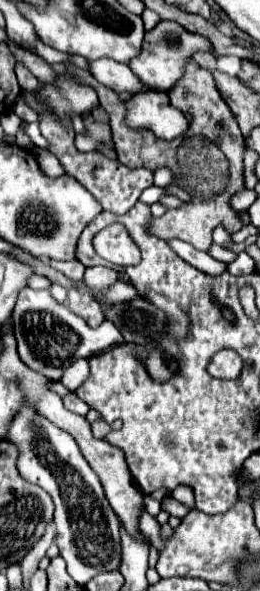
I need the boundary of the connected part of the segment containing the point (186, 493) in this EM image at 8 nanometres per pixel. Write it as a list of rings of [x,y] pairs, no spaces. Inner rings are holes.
[[[178,485],[174,491],[172,491],[174,499],[182,501],[184,505],[188,505],[190,509],[194,509],[194,491],[188,487],[188,485]]]

